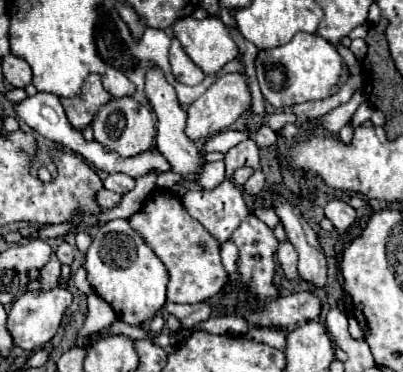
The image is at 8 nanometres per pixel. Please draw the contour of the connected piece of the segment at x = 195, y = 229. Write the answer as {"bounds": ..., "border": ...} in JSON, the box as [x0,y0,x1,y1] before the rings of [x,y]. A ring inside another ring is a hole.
{"bounds":[130,189,228,303],"border":[[[154,189],[142,209],[130,217],[130,225],[146,239],[152,251],[162,259],[168,269],[168,301],[174,303],[202,303],[222,291],[228,273],[220,263],[220,243],[182,207],[180,199],[164,189]],[[150,217],[156,223],[150,225]],[[206,245],[206,249],[200,249]]]}

